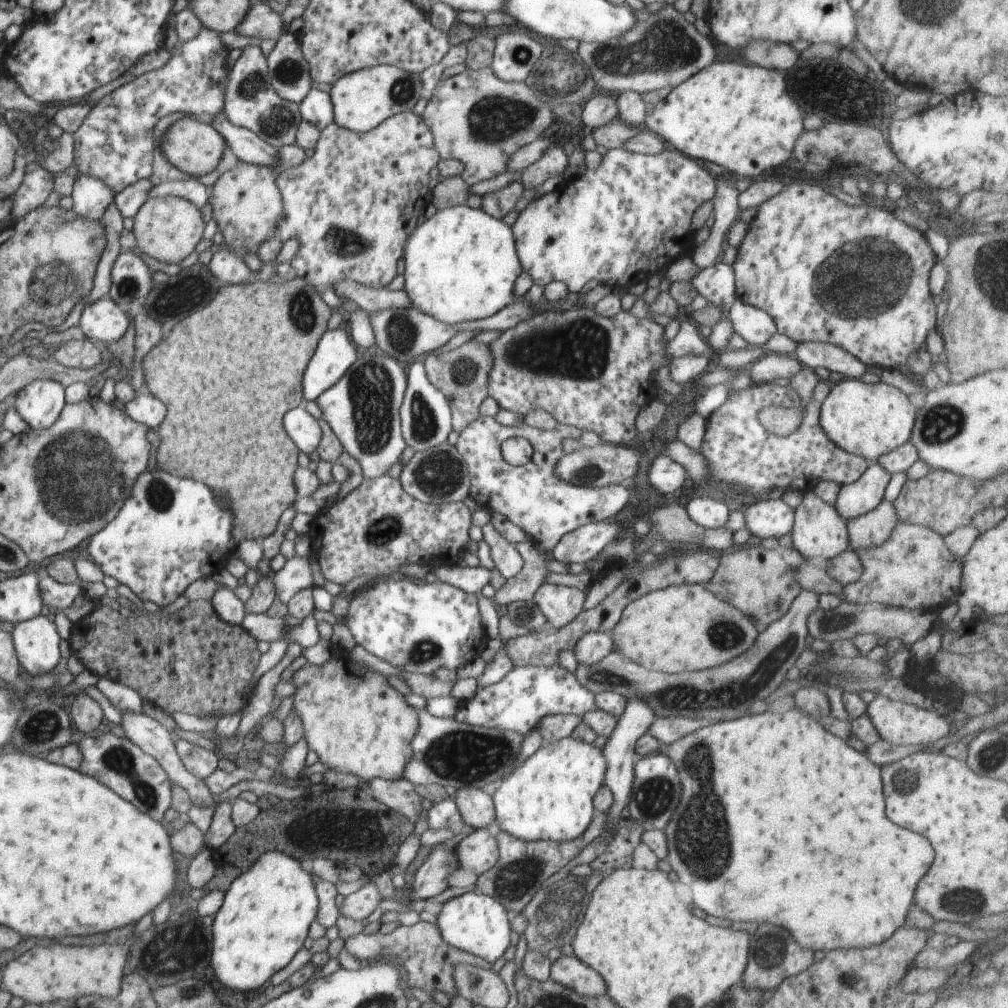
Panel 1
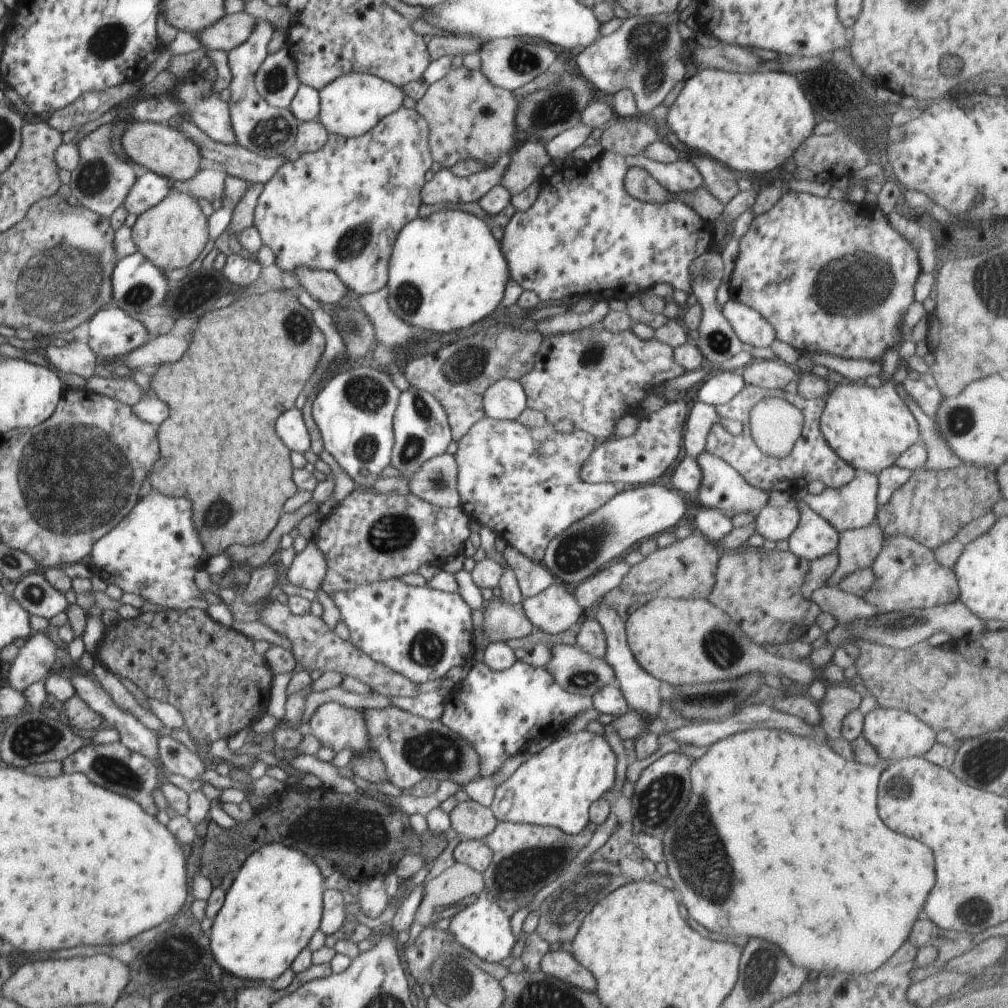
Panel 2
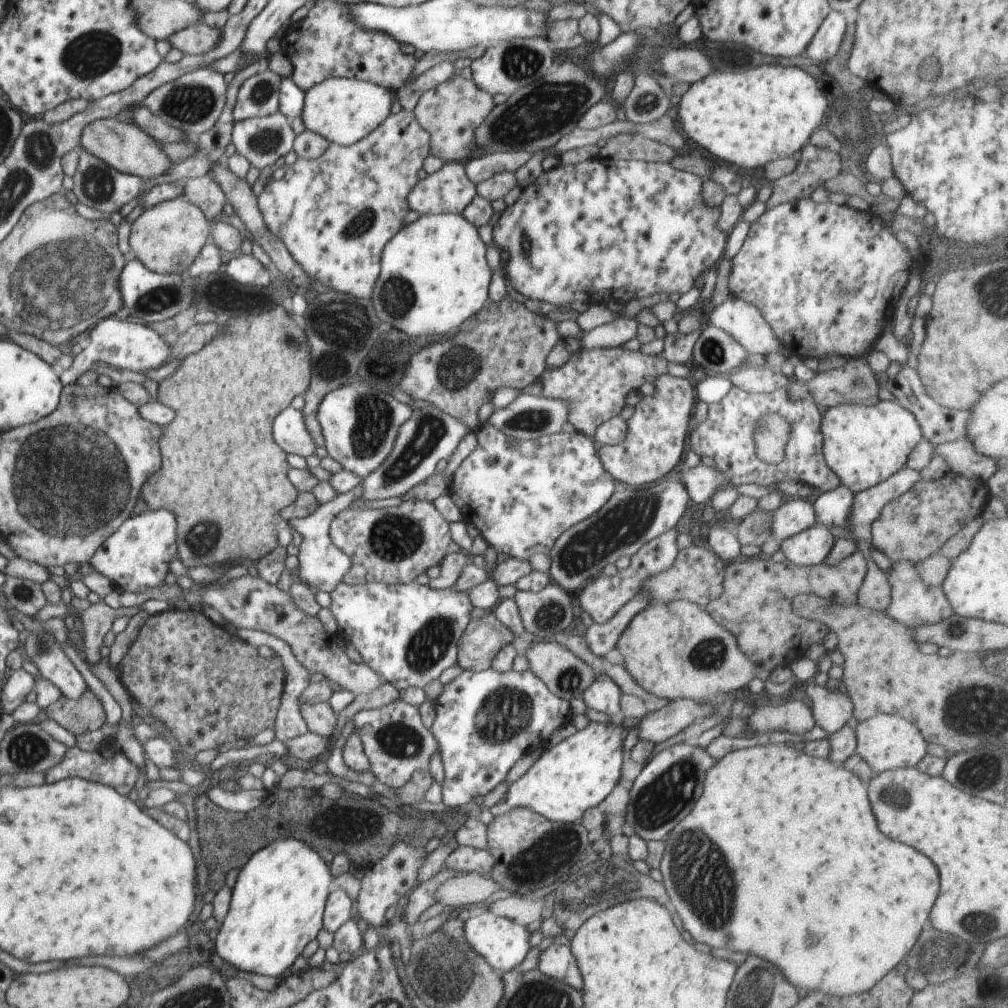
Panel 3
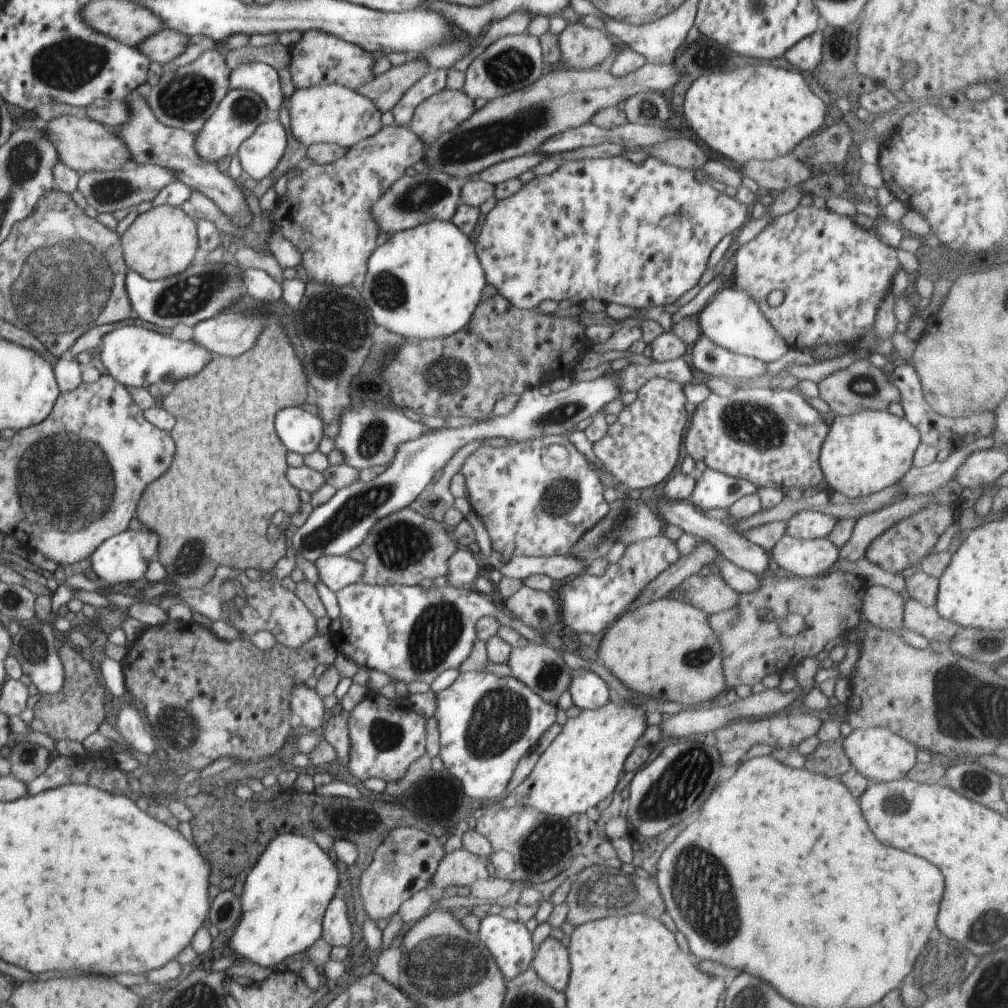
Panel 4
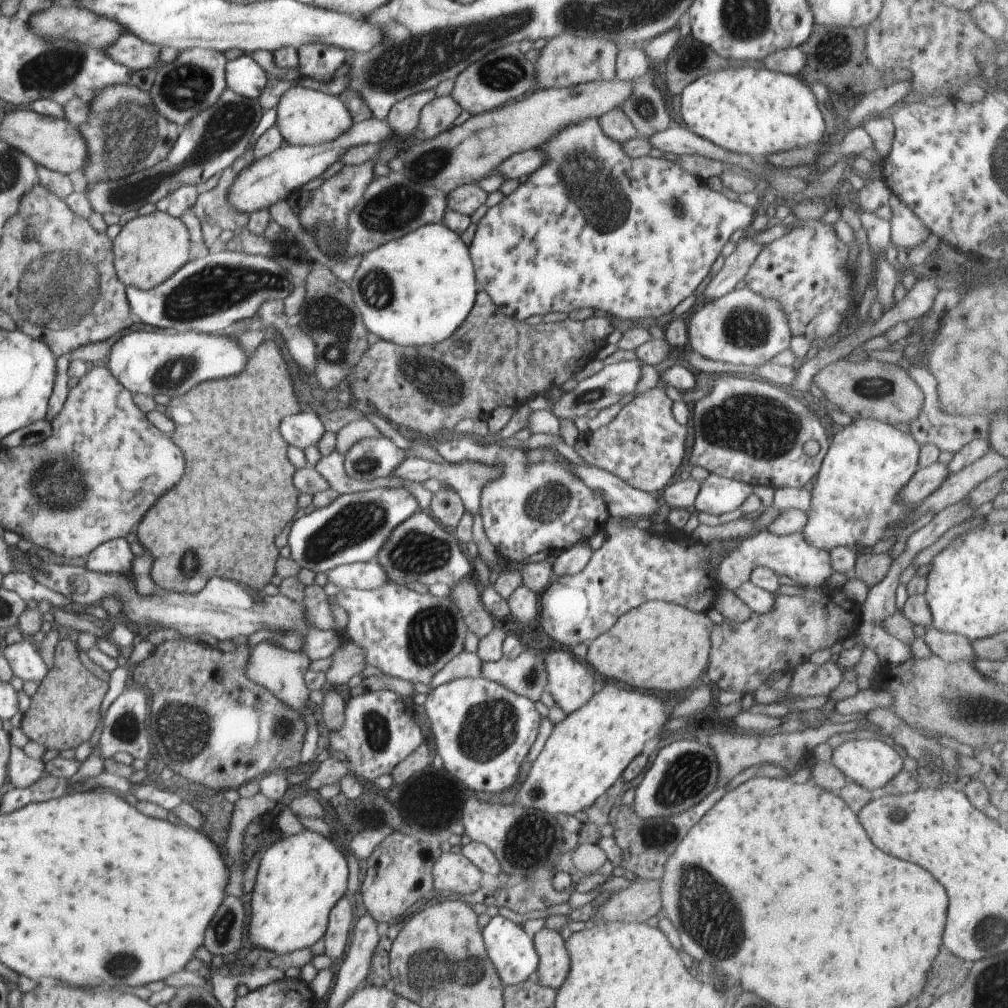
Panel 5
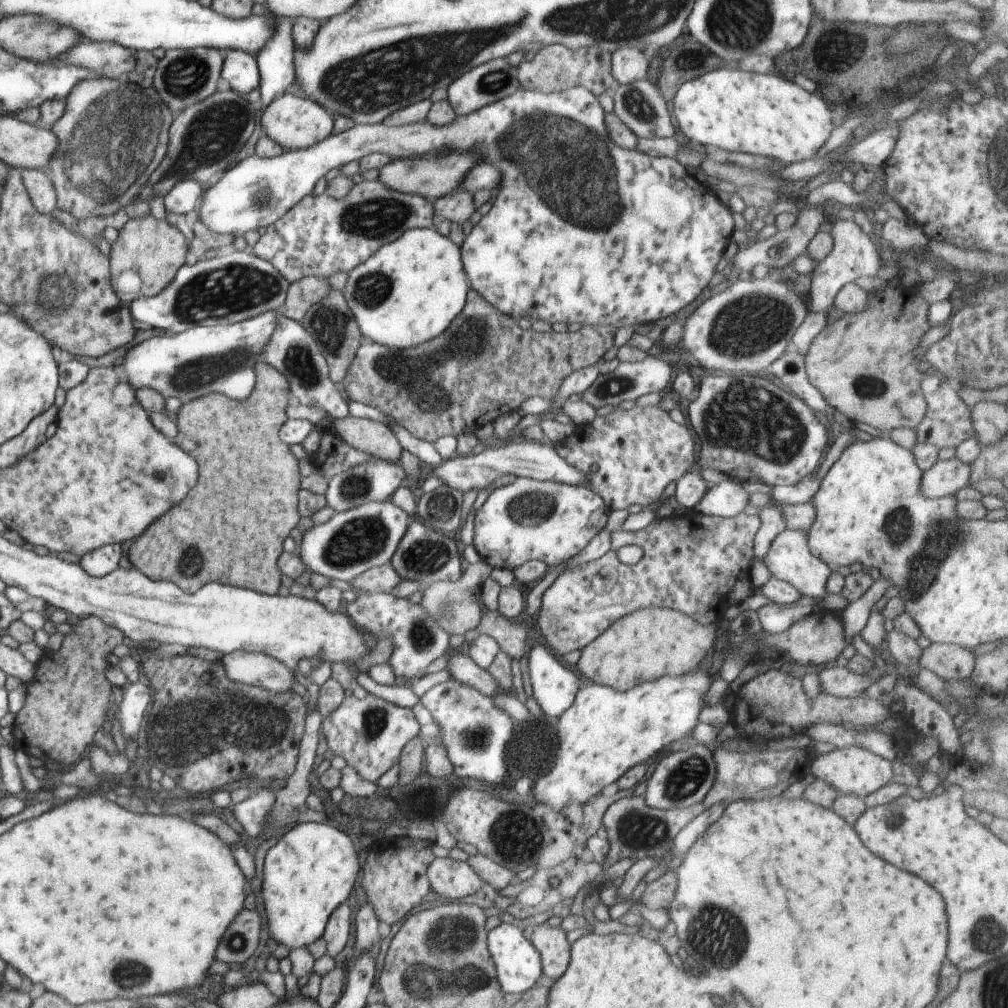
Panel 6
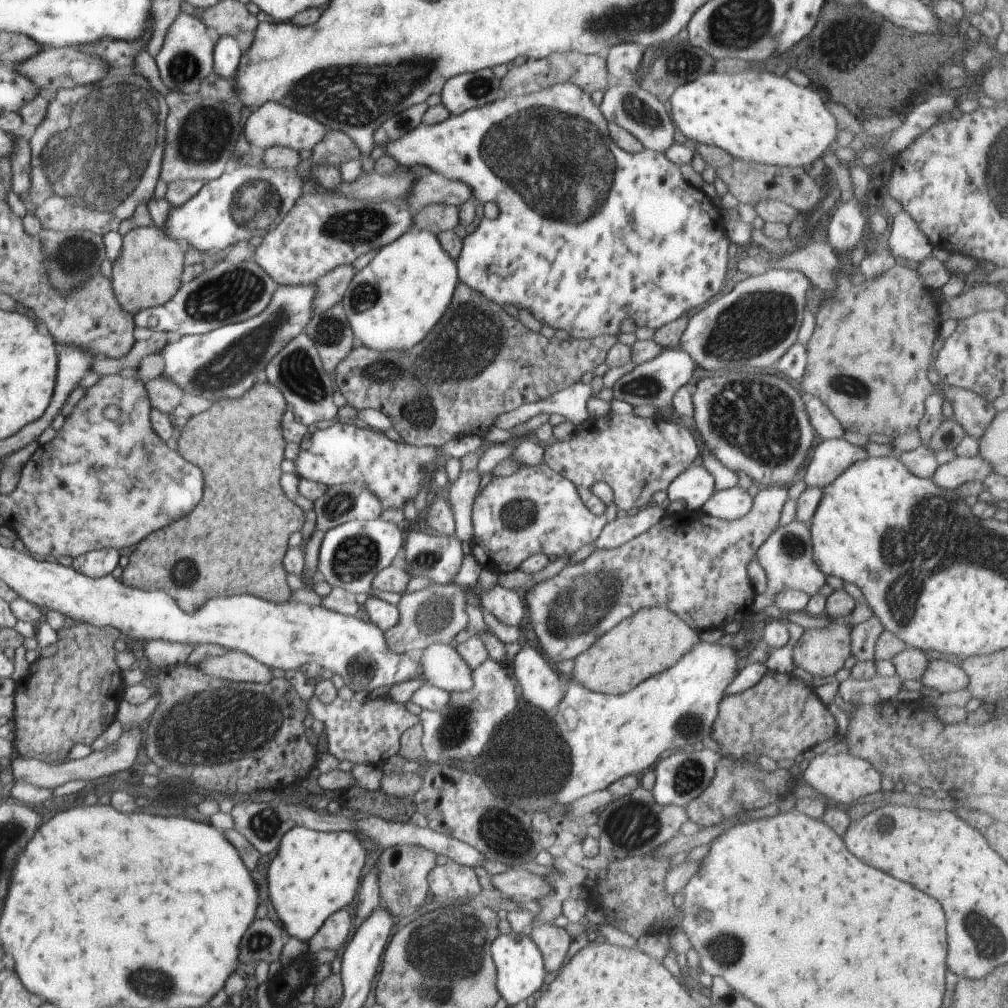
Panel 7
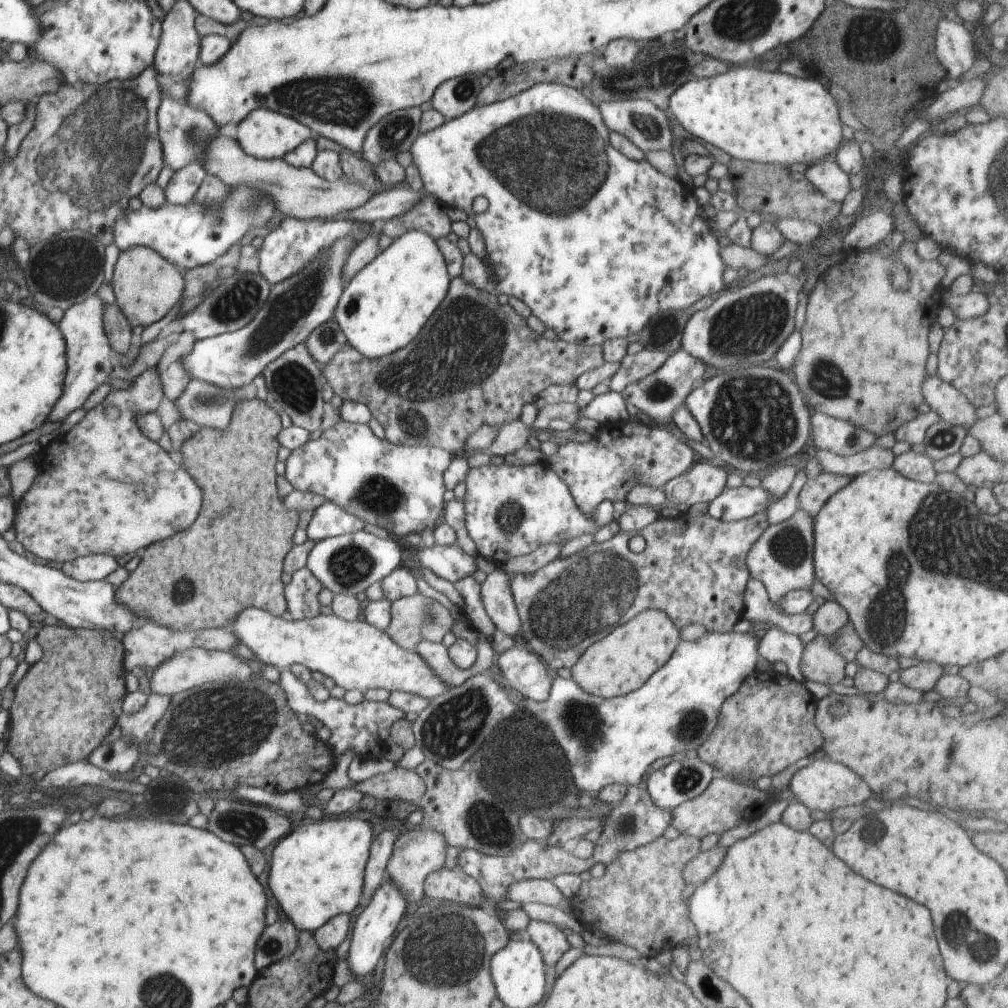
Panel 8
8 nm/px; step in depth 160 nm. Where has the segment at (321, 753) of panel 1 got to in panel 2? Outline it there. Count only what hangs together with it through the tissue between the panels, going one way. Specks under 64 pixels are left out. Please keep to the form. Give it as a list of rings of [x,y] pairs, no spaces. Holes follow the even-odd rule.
[[[327,702],[315,710],[306,730],[311,732],[322,743],[322,746],[333,748],[336,754],[344,748],[349,748],[353,755],[365,755],[366,751],[374,753],[367,736],[363,712],[358,709],[346,708],[337,702]]]

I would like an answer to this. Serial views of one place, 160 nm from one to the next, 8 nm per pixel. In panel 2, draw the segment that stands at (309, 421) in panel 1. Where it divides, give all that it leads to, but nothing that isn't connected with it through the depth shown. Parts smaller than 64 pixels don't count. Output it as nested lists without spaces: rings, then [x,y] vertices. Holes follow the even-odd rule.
[[[292,407],[276,420],[276,432],[280,440],[291,450],[304,454],[311,448],[311,438],[301,410]]]

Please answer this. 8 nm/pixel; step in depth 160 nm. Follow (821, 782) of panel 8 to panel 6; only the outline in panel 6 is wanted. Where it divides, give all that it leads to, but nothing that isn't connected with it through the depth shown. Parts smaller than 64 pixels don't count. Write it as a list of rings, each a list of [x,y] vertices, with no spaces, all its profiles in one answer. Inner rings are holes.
[[[858,746],[838,748],[823,756],[814,756],[809,773],[816,779],[828,782],[840,795],[857,795],[865,798],[893,780],[893,763],[878,754],[872,754]]]

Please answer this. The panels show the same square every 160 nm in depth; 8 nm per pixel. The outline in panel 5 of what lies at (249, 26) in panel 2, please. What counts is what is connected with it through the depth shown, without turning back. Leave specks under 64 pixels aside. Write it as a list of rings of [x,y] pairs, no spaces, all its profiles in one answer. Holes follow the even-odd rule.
[[[123,32],[104,52],[108,54],[108,58],[128,66],[134,72],[158,67],[161,64],[160,49],[156,44],[148,44],[134,34]]]

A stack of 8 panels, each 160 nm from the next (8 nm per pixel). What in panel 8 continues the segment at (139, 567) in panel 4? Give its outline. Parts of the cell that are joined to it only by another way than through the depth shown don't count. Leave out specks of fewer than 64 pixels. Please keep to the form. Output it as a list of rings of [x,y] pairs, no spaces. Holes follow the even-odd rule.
[[[96,554],[96,556],[88,555],[68,561],[61,570],[79,582],[89,582],[105,580],[118,568],[119,565],[112,556]]]

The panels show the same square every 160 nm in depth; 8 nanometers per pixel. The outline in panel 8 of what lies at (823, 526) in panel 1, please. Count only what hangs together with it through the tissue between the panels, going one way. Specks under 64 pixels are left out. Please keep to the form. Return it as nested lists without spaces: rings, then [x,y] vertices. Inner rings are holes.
[[[802,509],[781,524],[768,526],[757,542],[754,542],[746,558],[751,579],[764,584],[769,600],[778,605],[788,592],[812,590],[816,580],[814,569],[814,522],[810,514]]]

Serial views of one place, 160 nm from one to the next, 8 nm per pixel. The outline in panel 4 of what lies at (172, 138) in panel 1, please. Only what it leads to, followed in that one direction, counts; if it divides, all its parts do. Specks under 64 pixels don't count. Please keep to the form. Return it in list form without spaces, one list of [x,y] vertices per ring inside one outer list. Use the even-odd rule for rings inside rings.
[[[57,116],[51,118],[47,123],[42,122],[42,124],[45,126],[43,128],[45,136],[57,150],[59,162],[79,174],[94,171],[116,171],[130,159],[125,142],[115,135],[115,130],[108,126],[102,126],[96,121],[91,121],[86,116],[82,118]]]

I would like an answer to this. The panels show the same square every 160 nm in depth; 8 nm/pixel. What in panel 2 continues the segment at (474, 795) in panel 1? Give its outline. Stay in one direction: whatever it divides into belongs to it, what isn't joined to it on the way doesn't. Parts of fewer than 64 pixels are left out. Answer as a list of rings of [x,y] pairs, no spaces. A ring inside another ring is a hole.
[[[473,800],[461,802],[449,812],[449,817],[451,820],[451,833],[460,836],[463,840],[486,838],[497,826],[498,821],[492,814],[491,807],[482,806]]]

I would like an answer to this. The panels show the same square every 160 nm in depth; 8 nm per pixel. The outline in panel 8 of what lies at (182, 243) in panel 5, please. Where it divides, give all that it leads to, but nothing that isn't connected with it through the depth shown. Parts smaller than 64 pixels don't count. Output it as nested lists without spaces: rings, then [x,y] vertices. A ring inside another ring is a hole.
[[[130,246],[128,250],[122,250],[114,266],[111,281],[116,296],[115,304],[130,325],[145,328],[162,320],[178,304],[183,296],[184,283],[183,271],[148,246]]]

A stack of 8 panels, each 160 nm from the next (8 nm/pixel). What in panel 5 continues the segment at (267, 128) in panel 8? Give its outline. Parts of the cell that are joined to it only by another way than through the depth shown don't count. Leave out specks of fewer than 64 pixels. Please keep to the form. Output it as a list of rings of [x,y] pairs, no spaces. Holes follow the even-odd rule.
[[[294,86],[280,98],[276,108],[276,123],[284,141],[289,145],[305,146],[328,144],[352,130],[356,120],[352,112],[340,102],[338,96],[330,96],[312,88]]]

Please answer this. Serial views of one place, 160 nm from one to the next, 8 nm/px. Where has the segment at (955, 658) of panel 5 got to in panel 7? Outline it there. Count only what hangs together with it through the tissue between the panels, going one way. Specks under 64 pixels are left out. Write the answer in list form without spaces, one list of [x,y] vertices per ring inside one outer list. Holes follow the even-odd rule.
[[[944,658],[930,660],[922,676],[923,686],[938,690],[939,694],[950,694],[969,686],[969,678],[960,664],[951,663]]]

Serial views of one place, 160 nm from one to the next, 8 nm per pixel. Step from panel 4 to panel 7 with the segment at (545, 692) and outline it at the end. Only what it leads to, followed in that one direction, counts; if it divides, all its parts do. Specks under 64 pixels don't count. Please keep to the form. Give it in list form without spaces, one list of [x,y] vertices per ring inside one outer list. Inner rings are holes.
[[[436,641],[423,650],[419,664],[426,683],[449,693],[470,692],[474,684],[472,668],[458,654],[458,650],[450,645]]]

